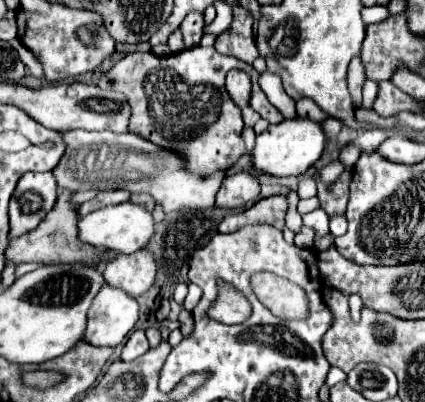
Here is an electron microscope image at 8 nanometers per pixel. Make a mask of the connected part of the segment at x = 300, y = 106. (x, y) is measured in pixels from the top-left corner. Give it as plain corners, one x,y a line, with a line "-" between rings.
300,99
296,101
296,109
300,117
308,117
312,121
324,121
328,117
328,113
324,113
312,99

